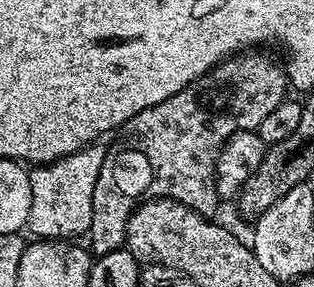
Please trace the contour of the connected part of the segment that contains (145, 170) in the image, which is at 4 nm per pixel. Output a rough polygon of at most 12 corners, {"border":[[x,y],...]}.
{"border":[[265,55],[230,57],[112,136],[87,247],[133,210],[213,217],[215,149],[287,98]]}

